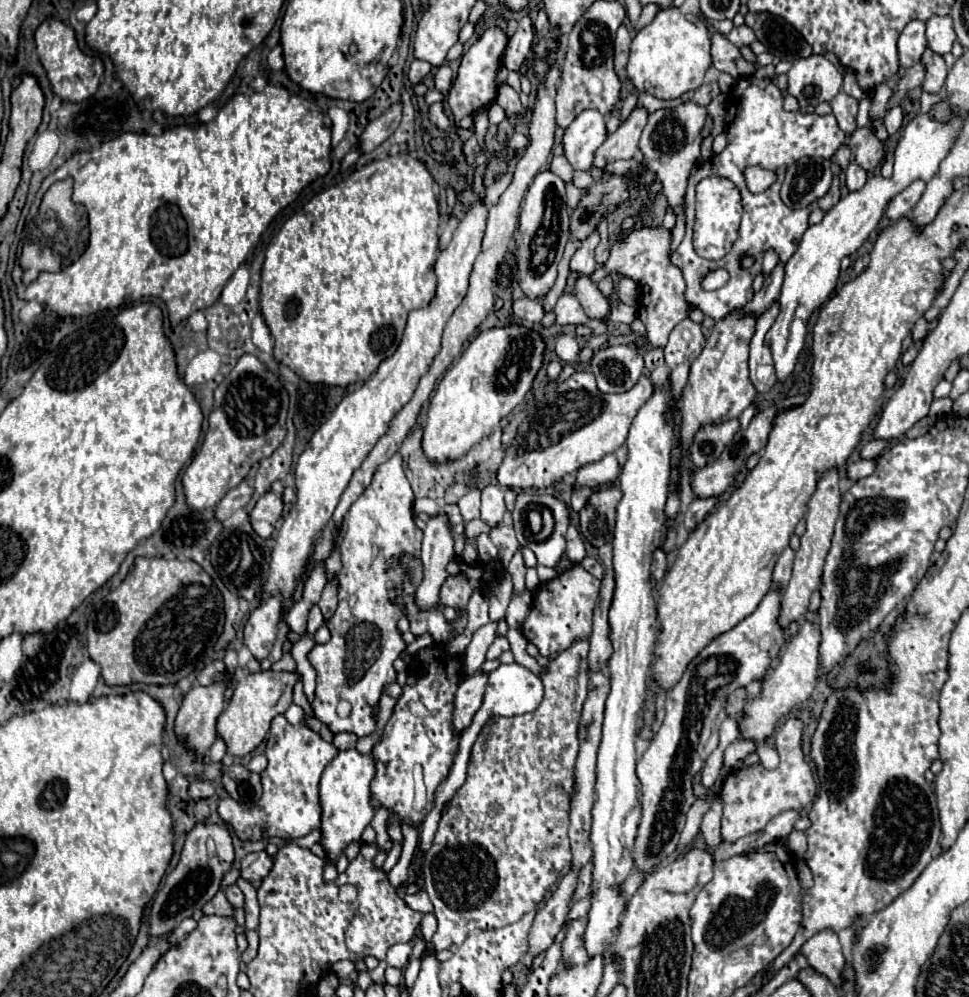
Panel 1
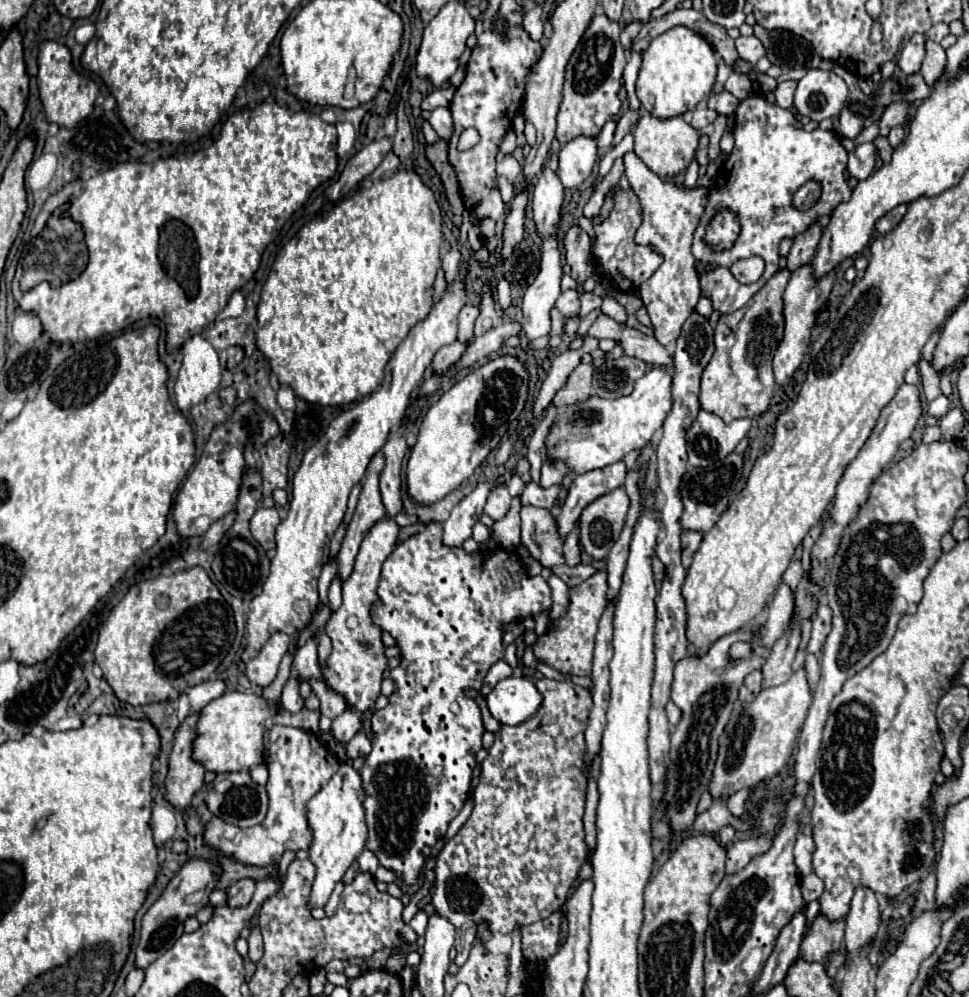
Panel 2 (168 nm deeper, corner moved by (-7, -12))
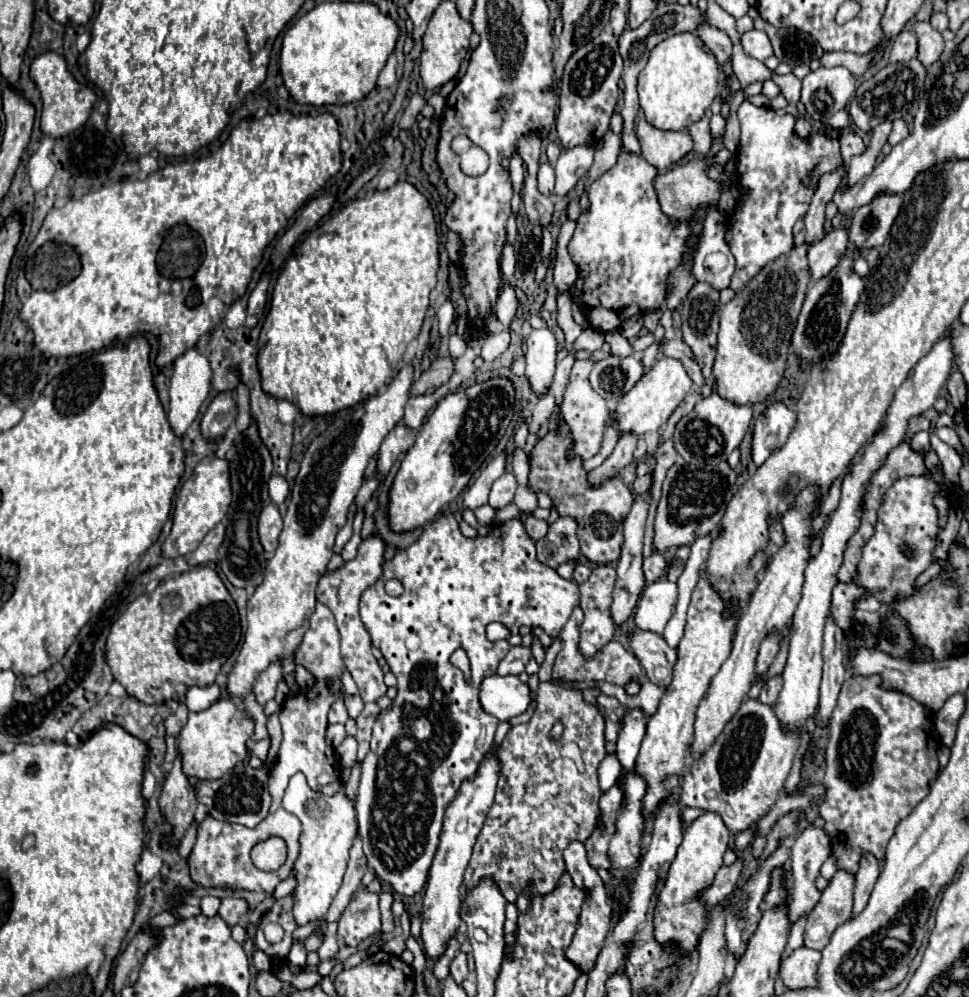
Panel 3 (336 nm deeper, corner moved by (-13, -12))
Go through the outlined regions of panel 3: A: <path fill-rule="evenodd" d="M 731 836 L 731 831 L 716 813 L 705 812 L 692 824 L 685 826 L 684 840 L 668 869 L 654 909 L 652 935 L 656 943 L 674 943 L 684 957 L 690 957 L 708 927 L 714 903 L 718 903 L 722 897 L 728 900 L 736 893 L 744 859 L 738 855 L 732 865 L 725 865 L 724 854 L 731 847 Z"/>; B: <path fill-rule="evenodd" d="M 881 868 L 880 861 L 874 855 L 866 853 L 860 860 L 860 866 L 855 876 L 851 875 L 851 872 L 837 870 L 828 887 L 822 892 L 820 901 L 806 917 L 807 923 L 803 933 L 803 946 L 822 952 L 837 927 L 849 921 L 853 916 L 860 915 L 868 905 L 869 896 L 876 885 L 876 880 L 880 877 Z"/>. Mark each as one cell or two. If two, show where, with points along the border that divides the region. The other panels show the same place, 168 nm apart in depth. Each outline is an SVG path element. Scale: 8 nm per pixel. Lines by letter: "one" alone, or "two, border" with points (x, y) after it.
A: two, border (724, 865), (715, 873), (711, 884), (701, 894), (704, 900), (712, 907)
B: two, border (855, 876), (852, 891), (853, 915)

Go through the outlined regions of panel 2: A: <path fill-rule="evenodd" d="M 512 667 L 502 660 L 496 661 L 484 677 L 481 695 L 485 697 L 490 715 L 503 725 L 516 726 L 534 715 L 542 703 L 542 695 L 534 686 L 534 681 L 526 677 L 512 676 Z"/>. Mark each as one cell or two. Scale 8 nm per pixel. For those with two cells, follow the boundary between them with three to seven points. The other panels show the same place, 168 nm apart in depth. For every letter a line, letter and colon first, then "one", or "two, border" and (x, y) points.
A: two, border (511, 676), (502, 678), (485, 696)

